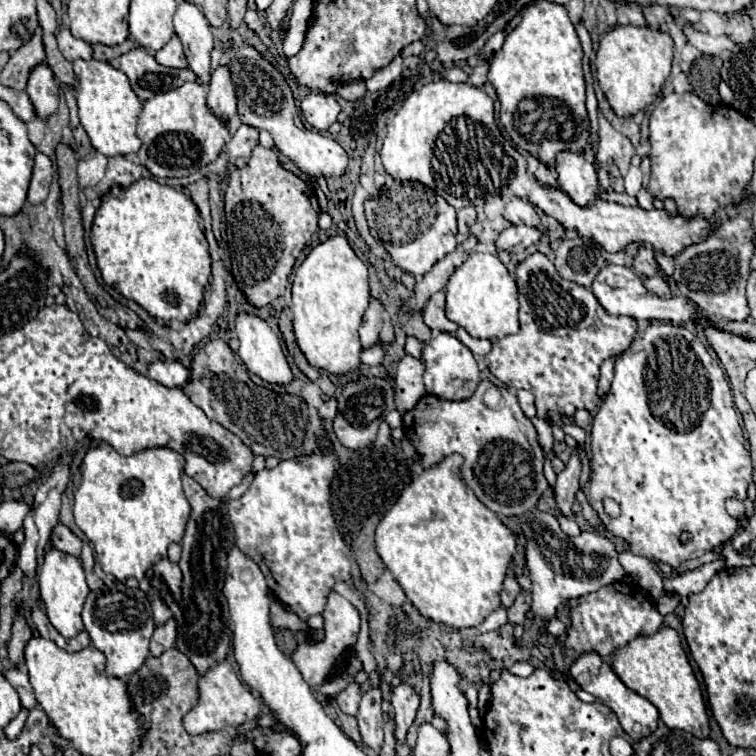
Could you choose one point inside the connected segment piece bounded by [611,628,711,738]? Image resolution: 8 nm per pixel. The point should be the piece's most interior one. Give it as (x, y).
(656, 666)

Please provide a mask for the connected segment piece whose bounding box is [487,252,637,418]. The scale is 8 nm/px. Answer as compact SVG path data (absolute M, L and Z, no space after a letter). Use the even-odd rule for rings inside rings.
M531 254L525 262L521 262L515 270L517 286L519 286L519 320L521 320L521 332L515 336L503 338L503 340L491 340L493 350L487 354L489 370L507 386L507 388L525 388L535 394L535 406L537 416L547 418L549 410L559 412L561 416L573 416L577 408L589 410L593 416L597 414L601 406L601 398L597 394L599 384L599 368L603 360L609 356L625 352L635 334L637 334L637 322L631 316L611 316L605 312L605 308L595 300L593 292L589 288L583 288L579 284L571 284L569 280L563 280L553 262L541 254Z

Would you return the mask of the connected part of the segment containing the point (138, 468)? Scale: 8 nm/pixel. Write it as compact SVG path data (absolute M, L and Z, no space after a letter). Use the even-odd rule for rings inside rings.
M99 444L87 450L81 462L81 484L75 488L73 514L75 524L95 546L97 560L105 574L113 574L121 582L127 578L141 580L153 564L167 558L167 546L171 542L181 542L191 512L181 486L183 466L185 458L169 448L149 448L133 456L121 456L109 444Z

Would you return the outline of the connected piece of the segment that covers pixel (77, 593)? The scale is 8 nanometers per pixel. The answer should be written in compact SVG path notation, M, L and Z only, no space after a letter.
M51 548L45 554L45 562L39 574L39 594L47 606L47 614L51 624L57 628L57 632L65 638L73 638L83 630L83 622L81 622L81 608L83 602L89 594L89 586L85 582L85 572L81 566L81 560L61 552L57 548Z

